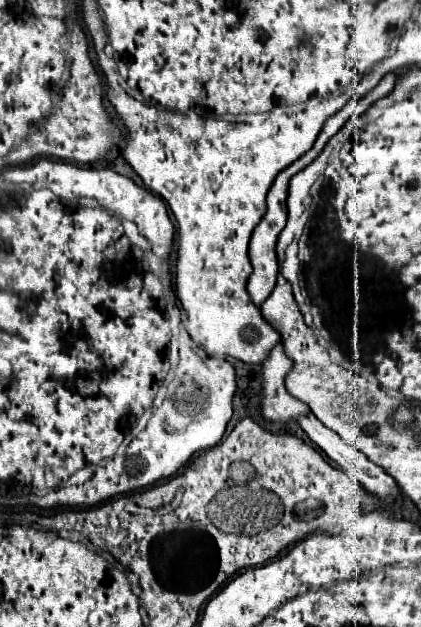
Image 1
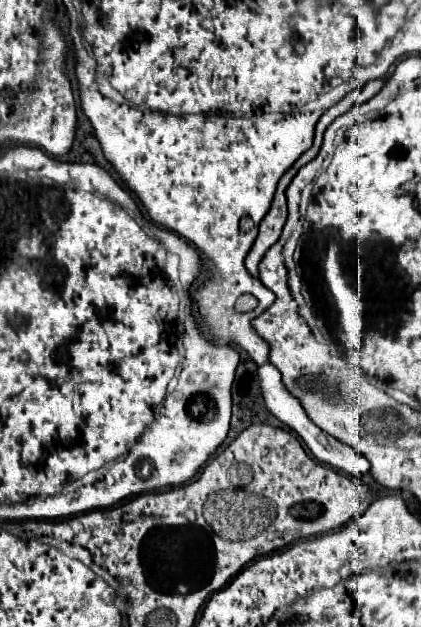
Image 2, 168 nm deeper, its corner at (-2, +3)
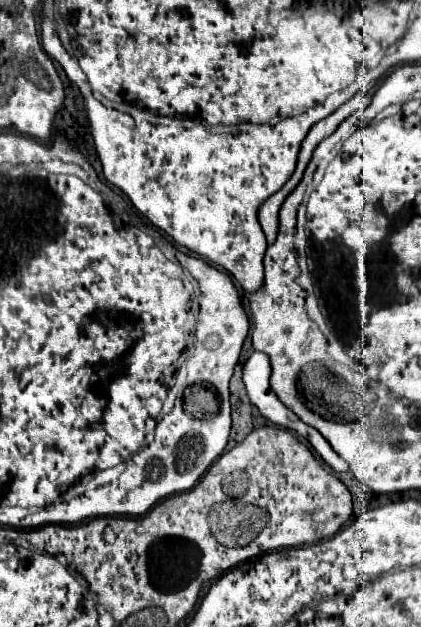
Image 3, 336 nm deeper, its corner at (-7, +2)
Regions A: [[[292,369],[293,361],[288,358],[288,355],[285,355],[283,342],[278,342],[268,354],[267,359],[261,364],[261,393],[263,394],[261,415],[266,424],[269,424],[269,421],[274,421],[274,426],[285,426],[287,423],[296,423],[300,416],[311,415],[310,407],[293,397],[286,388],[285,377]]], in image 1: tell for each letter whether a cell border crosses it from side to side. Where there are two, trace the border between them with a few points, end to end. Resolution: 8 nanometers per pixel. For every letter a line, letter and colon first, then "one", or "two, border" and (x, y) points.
A: one

